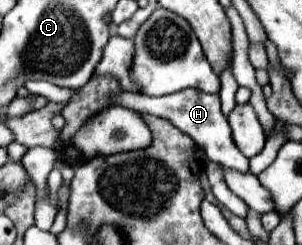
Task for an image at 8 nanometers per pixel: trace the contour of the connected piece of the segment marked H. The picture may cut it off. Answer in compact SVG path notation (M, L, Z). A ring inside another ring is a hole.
M183 90L183 92L177 92L177 94L155 97L123 91L121 94L115 95L113 101L115 104L133 109L139 113L149 113L153 116L159 116L159 118L167 118L181 132L191 136L195 140L195 144L205 152L205 156L211 162L217 162L219 166L225 166L225 168L231 168L231 170L243 172L243 174L249 172L249 160L237 150L237 146L233 146L229 122L221 114L217 94L205 94L205 92L199 92L199 90Z

